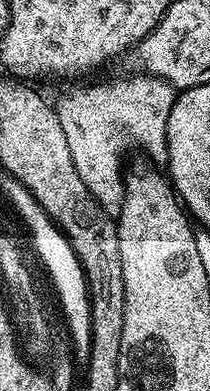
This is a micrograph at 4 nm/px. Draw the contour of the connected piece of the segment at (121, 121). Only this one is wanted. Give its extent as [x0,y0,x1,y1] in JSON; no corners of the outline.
[55,71,177,215]

